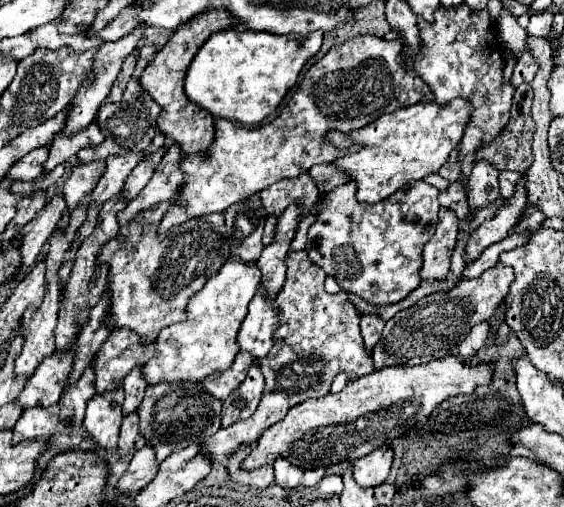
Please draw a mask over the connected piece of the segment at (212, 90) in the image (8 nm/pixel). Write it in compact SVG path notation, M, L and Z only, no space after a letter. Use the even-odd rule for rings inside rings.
M234 29L214 33L188 69L186 95L214 117L238 121L242 125L262 123L296 85L306 61L320 51L322 35L324 33L316 31L308 37L282 37L268 31Z

